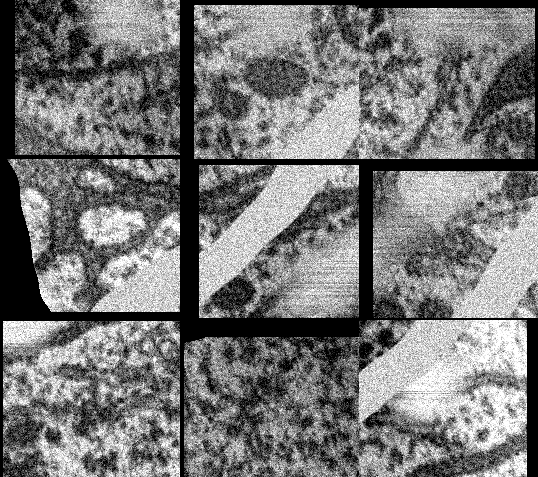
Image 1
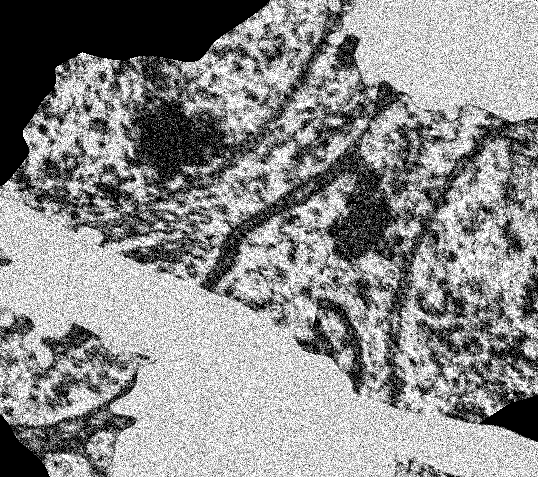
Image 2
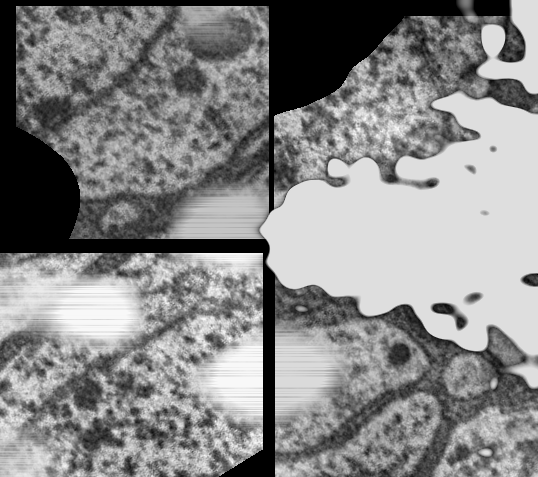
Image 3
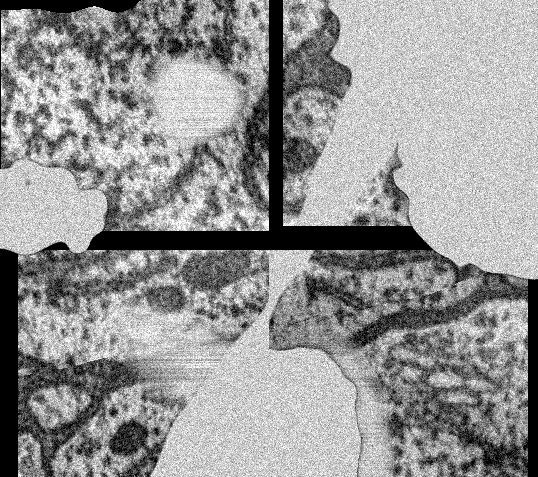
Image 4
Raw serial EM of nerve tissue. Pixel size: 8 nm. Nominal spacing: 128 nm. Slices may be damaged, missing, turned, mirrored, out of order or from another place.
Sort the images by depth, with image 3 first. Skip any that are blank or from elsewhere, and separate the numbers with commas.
3, 1, 4, 2

